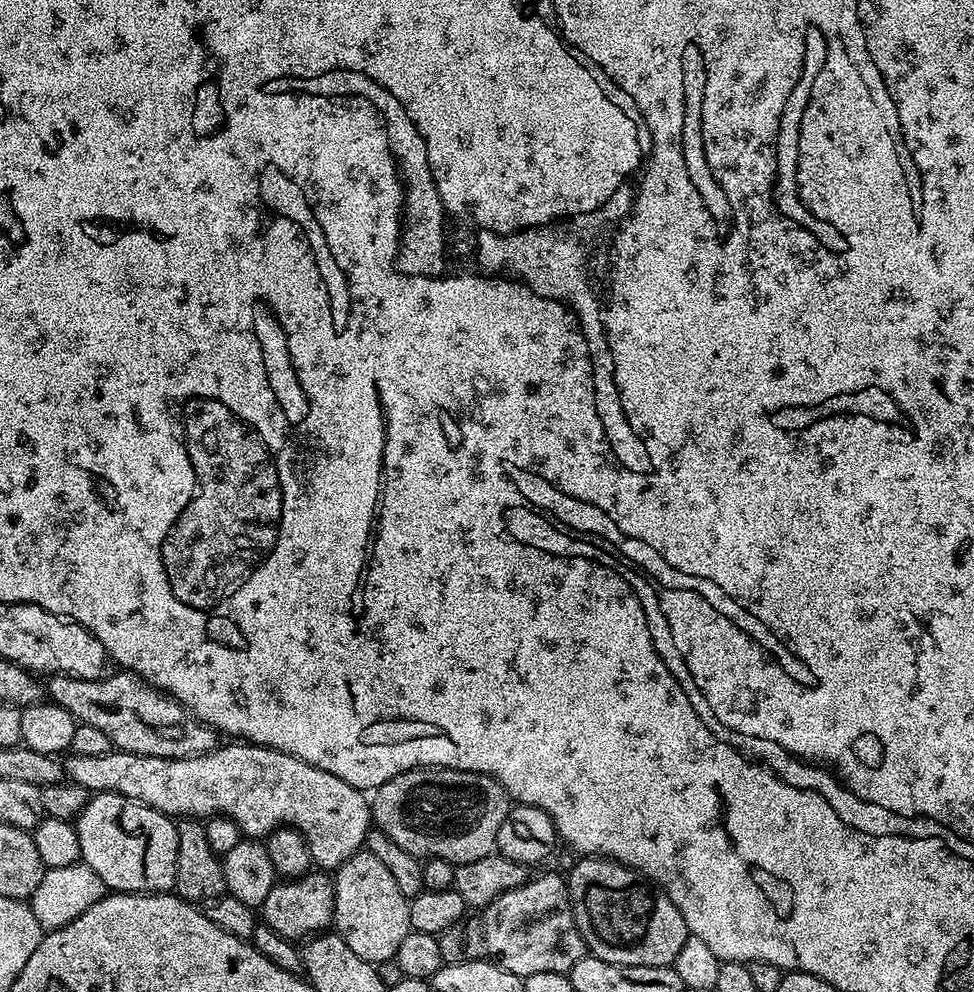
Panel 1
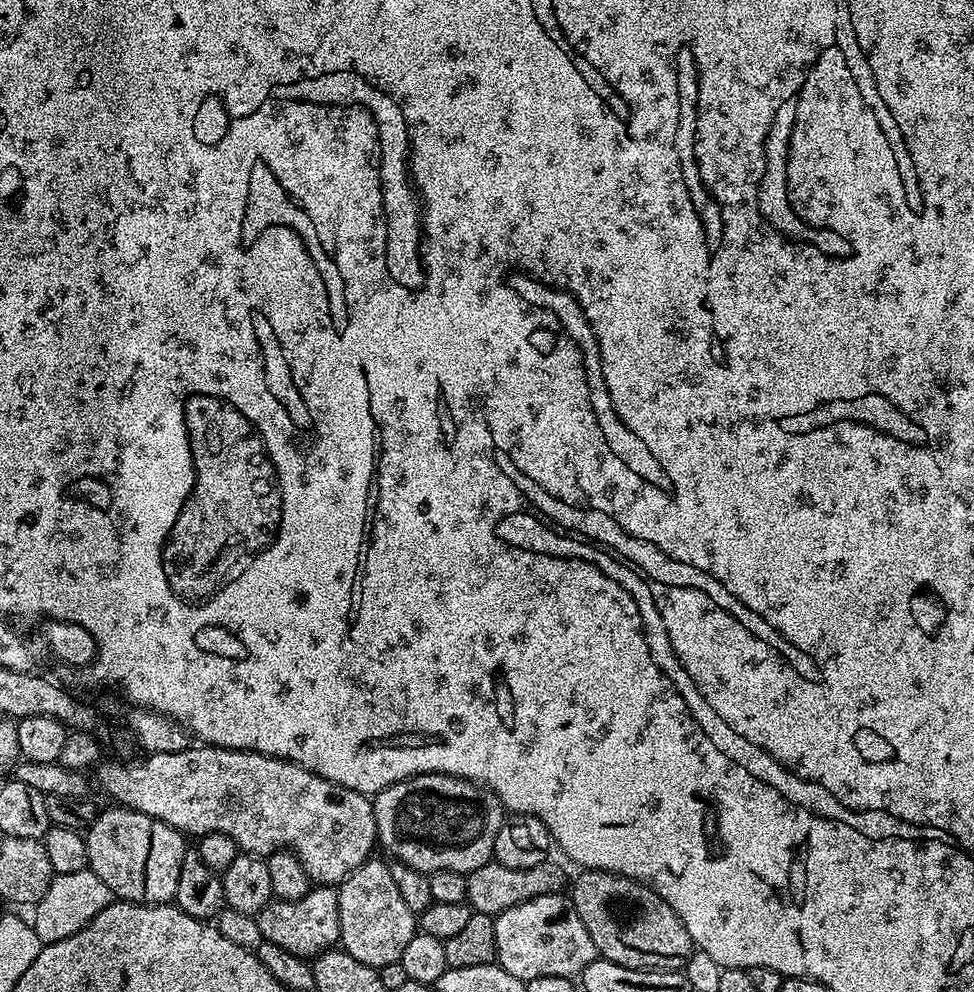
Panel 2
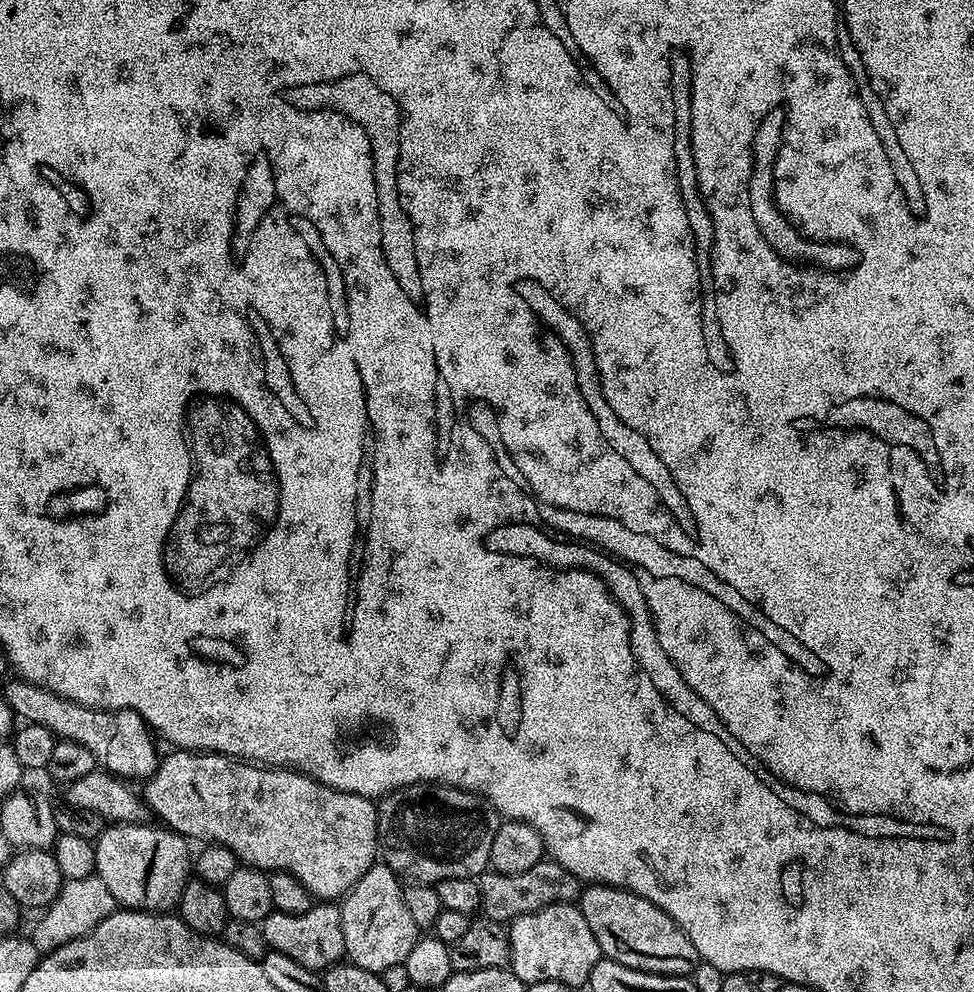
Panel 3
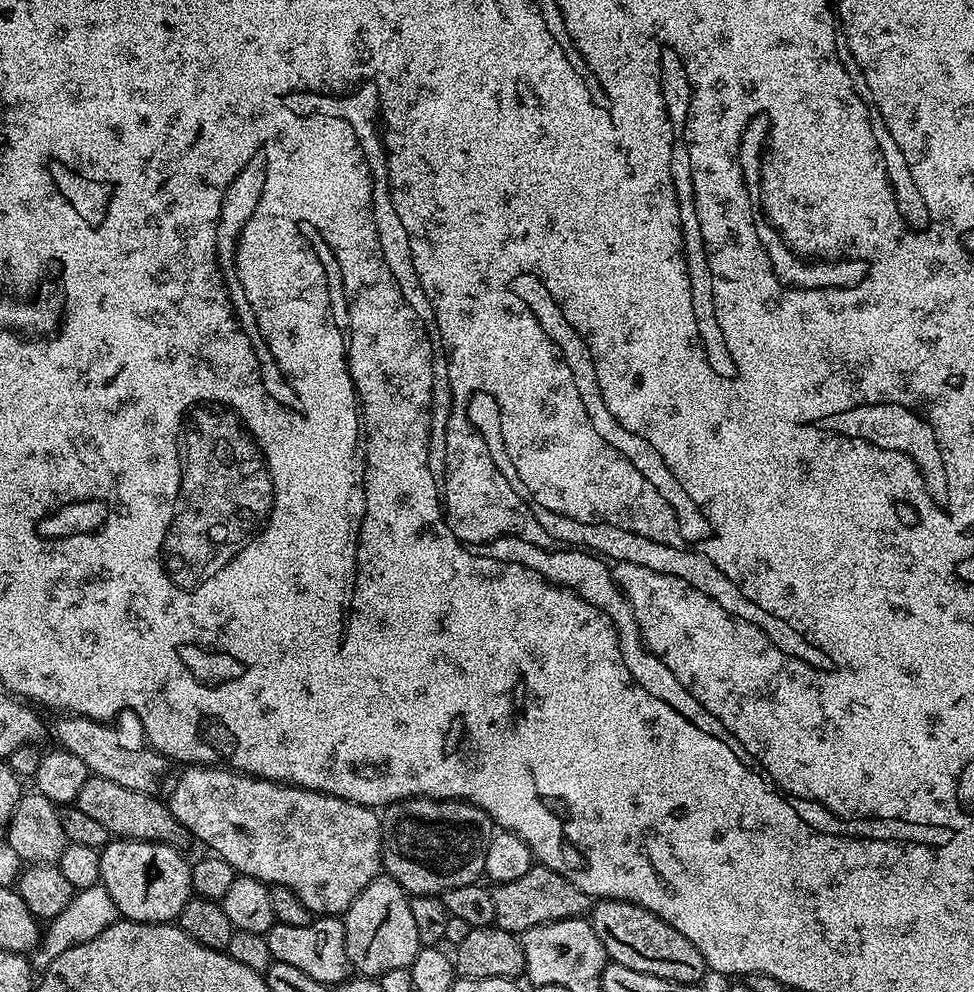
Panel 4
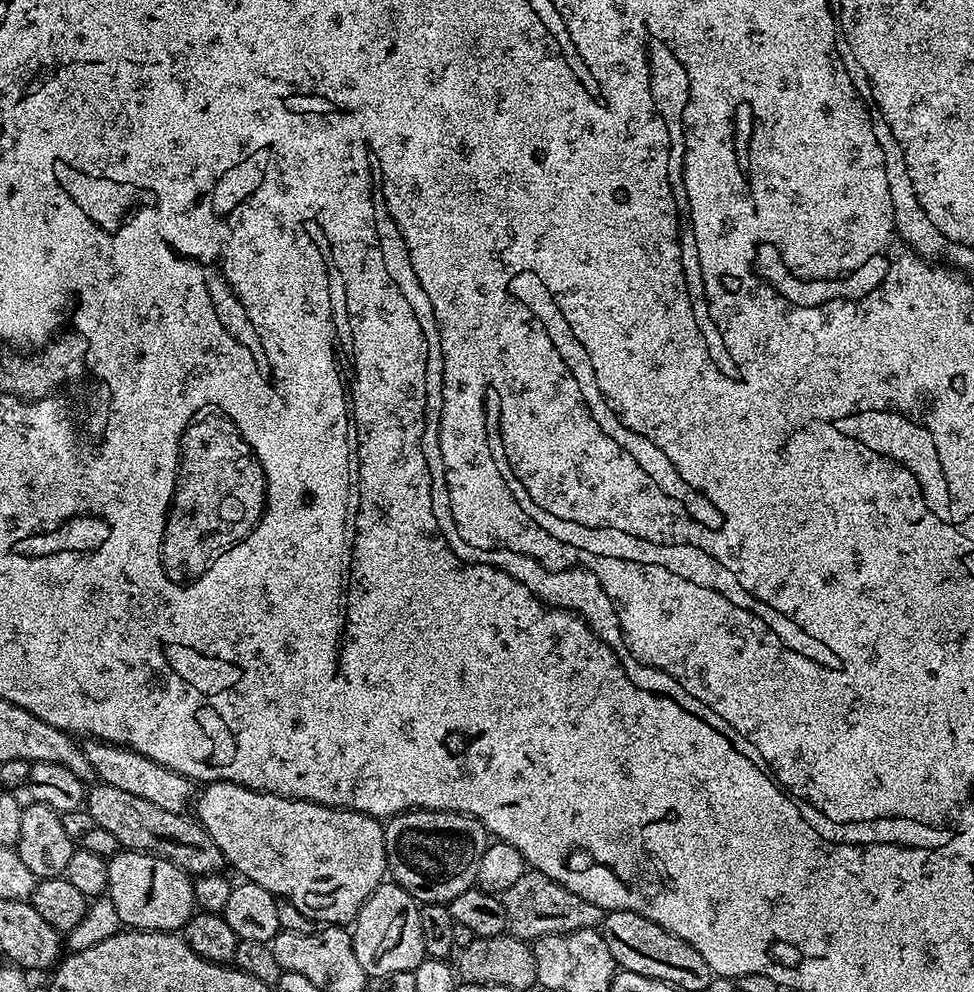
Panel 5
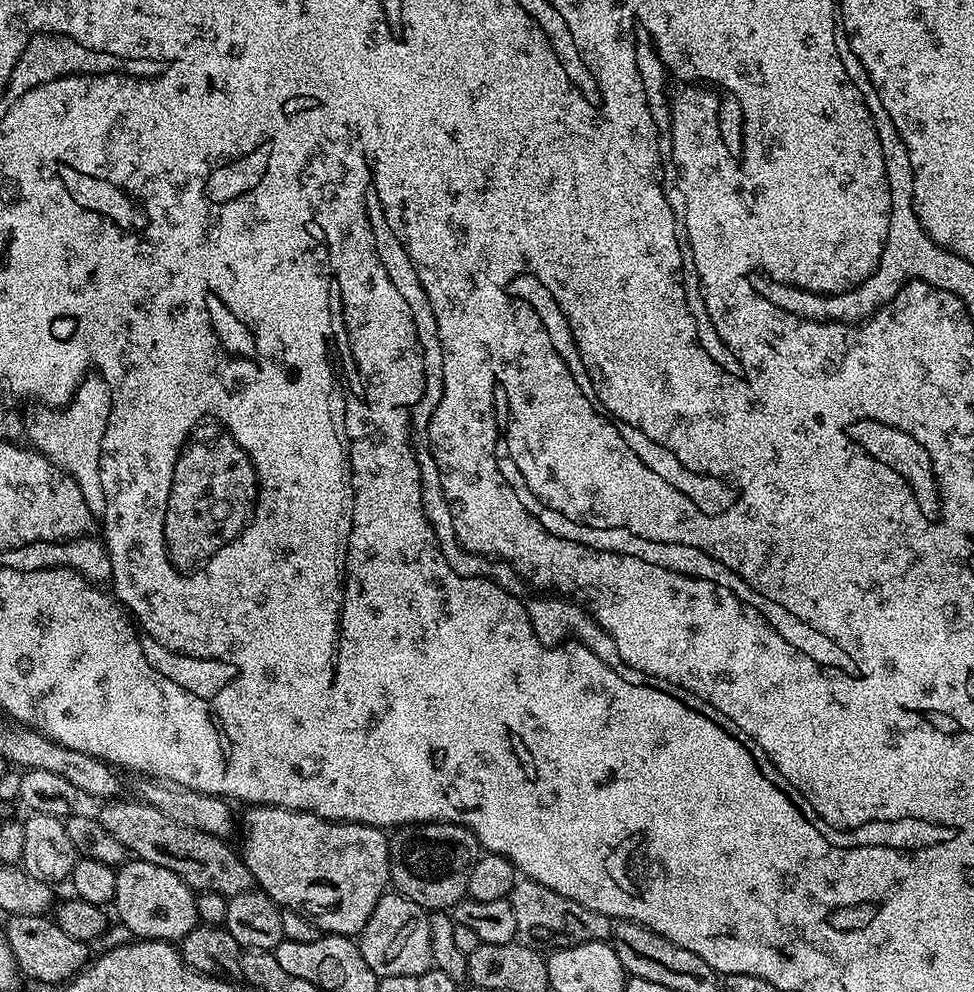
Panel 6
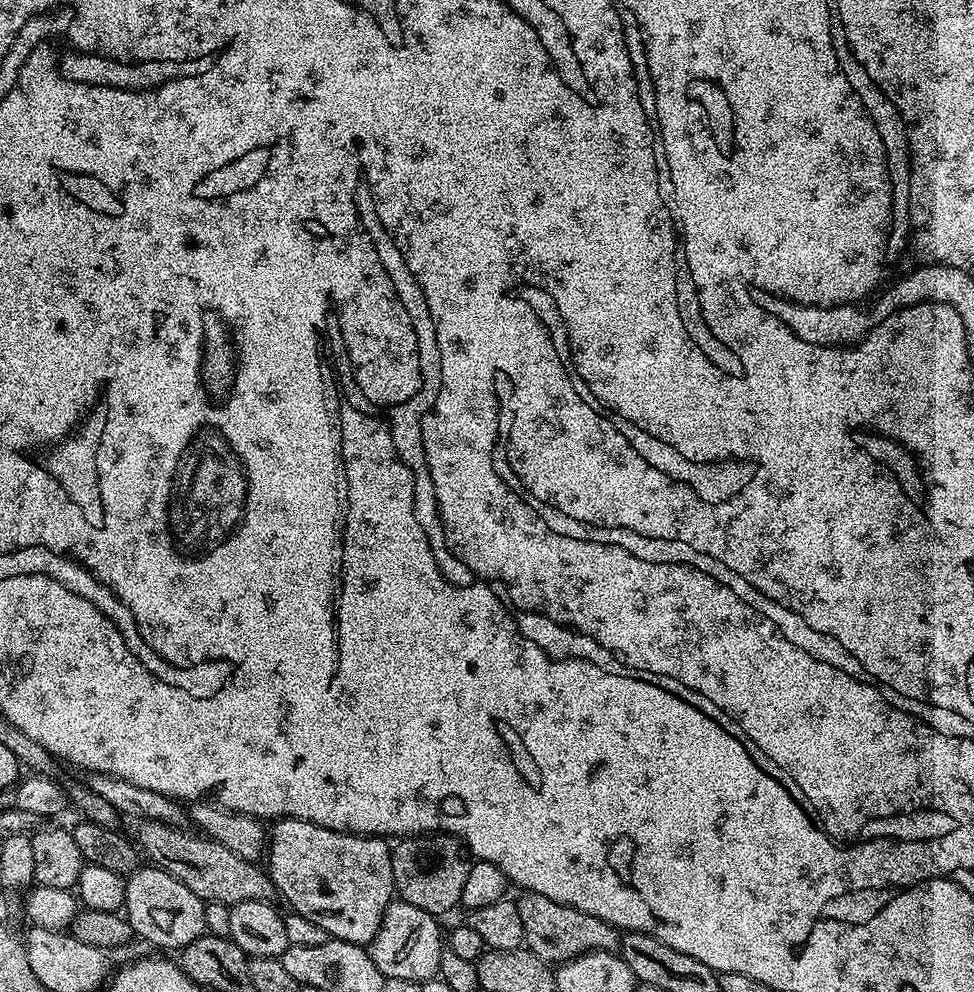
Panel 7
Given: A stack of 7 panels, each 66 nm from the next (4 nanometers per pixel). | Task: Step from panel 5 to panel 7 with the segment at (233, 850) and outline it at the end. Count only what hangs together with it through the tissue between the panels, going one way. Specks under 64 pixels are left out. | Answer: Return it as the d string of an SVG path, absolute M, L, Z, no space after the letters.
M277 820L271 825L270 839L266 844L266 871L269 879L272 880L273 886L277 893L289 905L291 911L297 912L302 918L310 918L310 922L318 922L318 926L322 926L322 930L328 932L329 937L334 940L345 940L351 944L359 944L361 946L371 945L373 938L378 934L378 926L382 922L384 912L388 909L388 905L394 899L394 885L392 882L392 850L387 839L378 836L355 836L353 832L339 832L338 830L330 830L318 826L314 822L306 822L305 820Z

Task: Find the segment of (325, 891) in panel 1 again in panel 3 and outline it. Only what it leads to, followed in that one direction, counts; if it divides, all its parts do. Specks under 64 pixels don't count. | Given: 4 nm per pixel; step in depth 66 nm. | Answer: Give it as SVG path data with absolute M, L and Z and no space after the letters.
M332 902L313 903L310 910L304 914L282 914L273 910L266 919L260 921L262 938L269 950L278 954L286 954L286 958L294 958L298 966L306 966L311 972L323 973L345 959L344 939L342 938L342 918L339 907Z

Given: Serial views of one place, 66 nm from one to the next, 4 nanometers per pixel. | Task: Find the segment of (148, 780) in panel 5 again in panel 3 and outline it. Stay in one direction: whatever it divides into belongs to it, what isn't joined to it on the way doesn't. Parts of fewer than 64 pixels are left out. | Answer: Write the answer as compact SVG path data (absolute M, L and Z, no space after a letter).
M12 678L12 681L5 686L2 698L11 706L13 713L21 721L46 726L46 730L50 730L53 736L82 746L94 756L97 765L103 771L108 772L110 776L119 778L121 781L132 782L130 780L137 780L137 782L143 782L154 775L157 766L160 765L162 756L161 753L156 753L156 748L152 745L152 740L154 741L152 729L142 718L142 714L138 714L129 708L111 710L82 706L80 703L54 694L48 688L40 688L36 684L19 678Z

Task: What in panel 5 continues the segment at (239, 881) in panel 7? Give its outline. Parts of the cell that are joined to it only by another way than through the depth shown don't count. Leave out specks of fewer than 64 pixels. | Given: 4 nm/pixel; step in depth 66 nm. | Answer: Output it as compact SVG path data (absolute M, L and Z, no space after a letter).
M98 782L93 786L86 794L86 811L99 826L116 838L119 847L164 857L192 876L219 871L223 867L221 851L195 819L183 813L171 814L168 810L159 809L146 798L135 797L109 784Z

